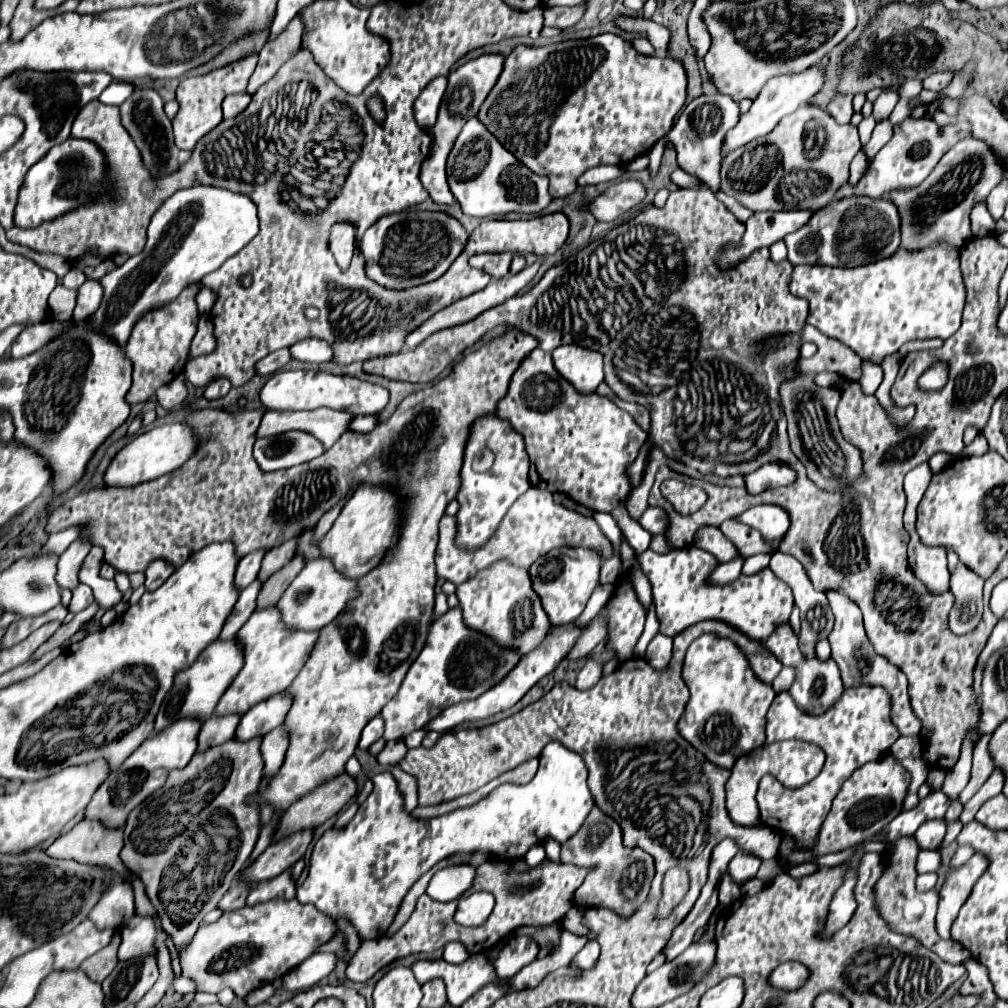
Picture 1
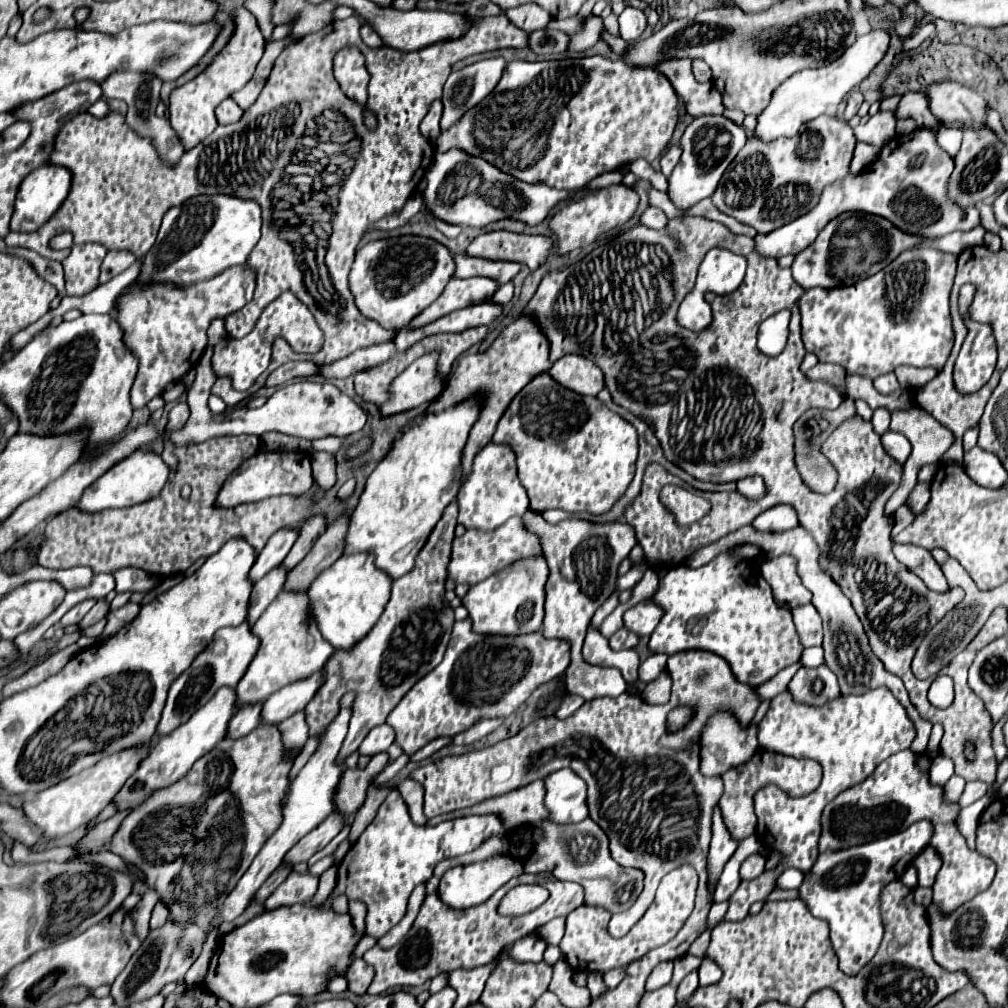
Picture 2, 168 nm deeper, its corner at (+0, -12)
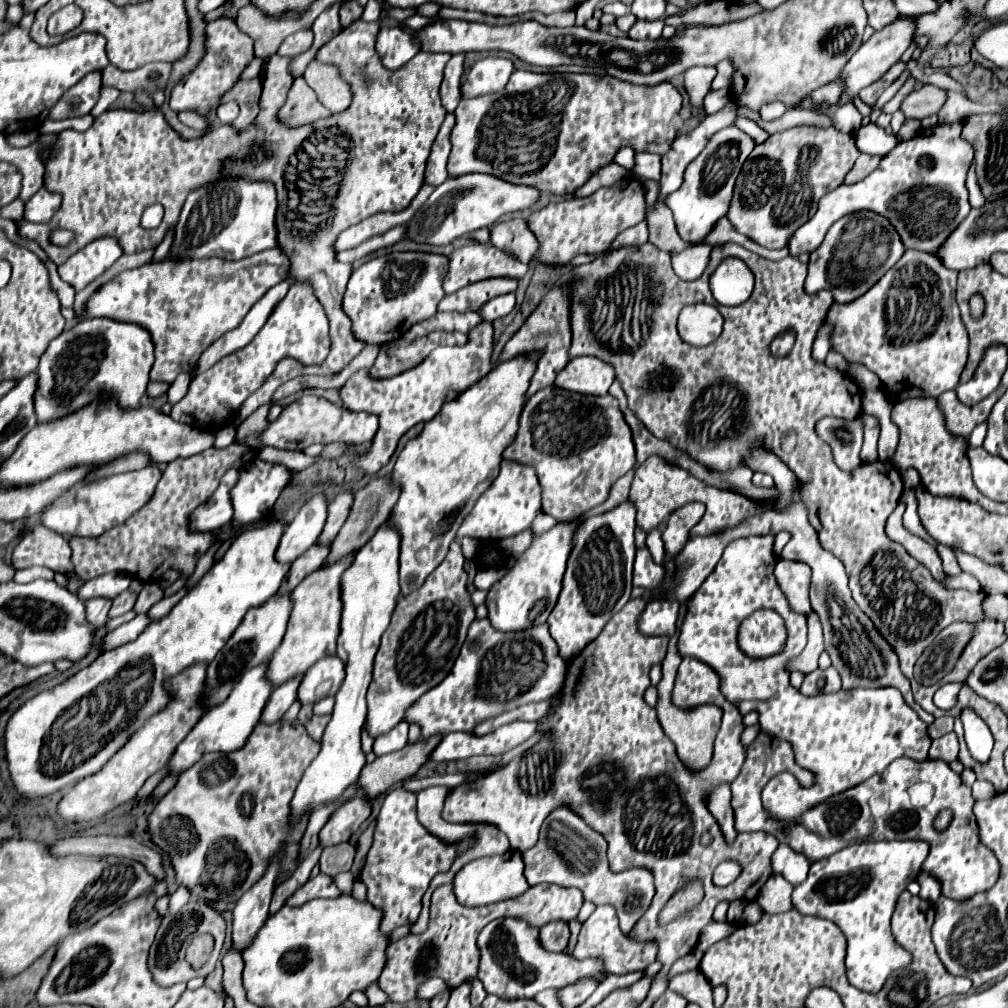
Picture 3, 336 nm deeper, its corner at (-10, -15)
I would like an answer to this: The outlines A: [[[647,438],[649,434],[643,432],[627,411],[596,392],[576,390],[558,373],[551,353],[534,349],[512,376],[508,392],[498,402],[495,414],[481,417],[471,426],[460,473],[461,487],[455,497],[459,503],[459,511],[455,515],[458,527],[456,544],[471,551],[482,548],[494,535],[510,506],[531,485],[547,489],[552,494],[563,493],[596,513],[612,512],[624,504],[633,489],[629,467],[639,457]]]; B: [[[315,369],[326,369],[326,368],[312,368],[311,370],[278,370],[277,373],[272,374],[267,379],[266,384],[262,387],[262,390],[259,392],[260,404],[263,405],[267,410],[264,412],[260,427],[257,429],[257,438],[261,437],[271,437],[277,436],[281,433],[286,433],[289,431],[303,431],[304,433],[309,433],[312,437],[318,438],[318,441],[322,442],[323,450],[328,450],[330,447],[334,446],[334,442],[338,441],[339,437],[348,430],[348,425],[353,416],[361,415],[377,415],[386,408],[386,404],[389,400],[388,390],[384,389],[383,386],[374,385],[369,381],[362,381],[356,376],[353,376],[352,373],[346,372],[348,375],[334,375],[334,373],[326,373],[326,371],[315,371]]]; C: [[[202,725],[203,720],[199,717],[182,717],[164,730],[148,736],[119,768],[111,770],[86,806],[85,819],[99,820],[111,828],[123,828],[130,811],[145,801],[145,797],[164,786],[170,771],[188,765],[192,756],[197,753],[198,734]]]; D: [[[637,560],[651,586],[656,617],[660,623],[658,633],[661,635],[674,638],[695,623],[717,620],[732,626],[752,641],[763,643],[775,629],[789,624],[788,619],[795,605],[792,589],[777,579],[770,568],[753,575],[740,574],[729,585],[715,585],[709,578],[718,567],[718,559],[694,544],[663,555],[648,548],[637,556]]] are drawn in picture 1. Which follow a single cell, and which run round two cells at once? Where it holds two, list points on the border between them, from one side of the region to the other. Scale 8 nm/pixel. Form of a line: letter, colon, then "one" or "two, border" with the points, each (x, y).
A: two, border (495, 413), (498, 417), (505, 420), (523, 439), (529, 461), (528, 477), (532, 484)
B: two, border (266, 410), (310, 410), (323, 406), (341, 409), (353, 415)
C: one
D: one

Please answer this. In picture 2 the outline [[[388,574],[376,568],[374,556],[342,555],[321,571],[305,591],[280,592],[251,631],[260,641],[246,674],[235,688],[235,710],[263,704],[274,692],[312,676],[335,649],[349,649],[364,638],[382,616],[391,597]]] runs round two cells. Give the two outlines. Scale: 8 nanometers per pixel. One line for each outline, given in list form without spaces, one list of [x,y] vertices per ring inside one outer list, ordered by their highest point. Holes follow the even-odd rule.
[[[364,553],[342,555],[321,571],[305,590],[309,597],[308,615],[316,622],[322,637],[335,649],[349,649],[364,638],[382,616],[391,597],[388,574],[376,568],[374,556]]]
[[[305,591],[280,592],[251,631],[260,641],[246,674],[235,688],[235,710],[245,705],[263,704],[274,692],[296,681],[312,676],[326,663],[335,650],[320,634],[316,622],[308,615],[309,597]]]

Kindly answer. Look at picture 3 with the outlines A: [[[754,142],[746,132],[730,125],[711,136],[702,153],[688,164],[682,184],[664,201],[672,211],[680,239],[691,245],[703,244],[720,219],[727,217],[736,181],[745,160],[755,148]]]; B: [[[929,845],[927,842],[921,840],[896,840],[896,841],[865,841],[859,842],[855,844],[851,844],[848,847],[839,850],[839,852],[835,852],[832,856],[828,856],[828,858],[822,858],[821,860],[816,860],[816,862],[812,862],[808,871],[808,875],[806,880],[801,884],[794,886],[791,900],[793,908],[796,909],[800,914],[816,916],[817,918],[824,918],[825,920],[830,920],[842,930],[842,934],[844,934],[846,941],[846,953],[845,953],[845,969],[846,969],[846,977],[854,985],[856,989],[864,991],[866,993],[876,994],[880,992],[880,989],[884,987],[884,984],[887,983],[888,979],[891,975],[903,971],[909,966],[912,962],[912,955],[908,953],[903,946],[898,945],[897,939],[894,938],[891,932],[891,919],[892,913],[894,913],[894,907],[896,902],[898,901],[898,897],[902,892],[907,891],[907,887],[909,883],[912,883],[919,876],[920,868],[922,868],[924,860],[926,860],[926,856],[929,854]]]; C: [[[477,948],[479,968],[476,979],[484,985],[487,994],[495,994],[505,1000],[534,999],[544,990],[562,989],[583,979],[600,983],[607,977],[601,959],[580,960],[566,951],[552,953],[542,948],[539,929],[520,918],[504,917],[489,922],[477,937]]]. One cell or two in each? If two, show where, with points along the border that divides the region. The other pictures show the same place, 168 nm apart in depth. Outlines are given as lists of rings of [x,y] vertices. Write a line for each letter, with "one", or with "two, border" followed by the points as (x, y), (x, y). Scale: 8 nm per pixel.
A: one
B: one
C: one

